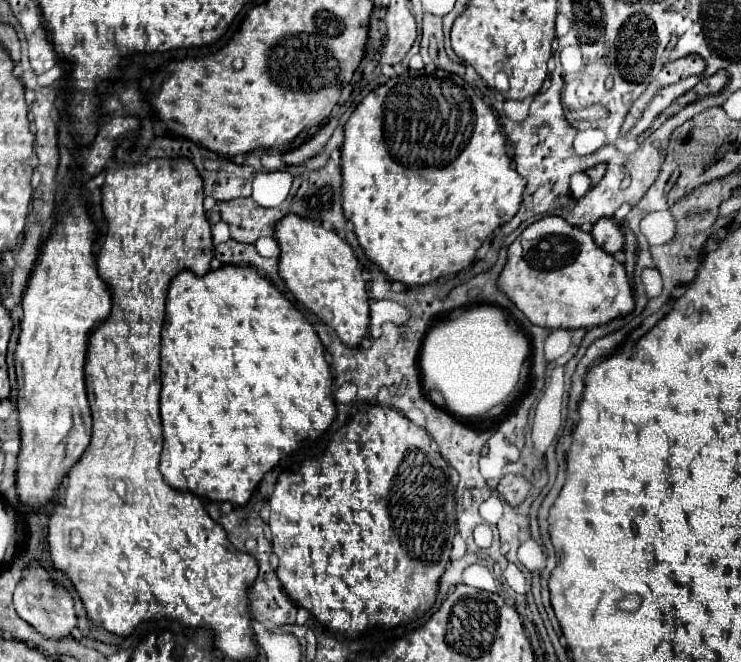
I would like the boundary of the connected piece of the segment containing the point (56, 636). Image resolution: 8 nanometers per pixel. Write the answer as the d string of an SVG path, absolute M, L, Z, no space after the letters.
M31 564L27 568L27 576L15 588L13 602L15 602L17 614L49 640L61 640L61 638L73 636L73 630L77 628L77 616L75 616L75 608L73 608L69 590L63 586L57 586L49 578L49 572L45 568L41 568L39 564Z

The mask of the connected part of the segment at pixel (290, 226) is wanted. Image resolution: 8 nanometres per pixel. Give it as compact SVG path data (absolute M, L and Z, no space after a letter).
M285 216L275 228L275 240L281 246L279 258L279 276L285 280L287 288L293 296L313 310L321 322L331 326L341 342L351 348L359 348L361 340L369 334L369 296L367 296L367 282L363 280L363 268L357 262L351 246L333 230L325 230L313 222L307 222L299 216Z

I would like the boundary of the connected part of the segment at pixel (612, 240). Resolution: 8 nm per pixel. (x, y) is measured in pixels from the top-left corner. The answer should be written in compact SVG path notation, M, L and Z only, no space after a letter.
M601 218L595 226L593 226L593 238L595 242L607 250L609 254L615 254L623 248L623 242L625 242L625 236L621 232L621 228L611 220L611 218Z

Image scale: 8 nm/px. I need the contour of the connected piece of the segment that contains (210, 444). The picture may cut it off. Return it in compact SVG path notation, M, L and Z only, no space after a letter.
M221 266L219 270L211 270L205 276L193 276L185 270L179 272L169 286L165 314L167 318L161 334L161 420L165 436L159 462L161 474L165 482L175 490L195 492L209 498L211 502L231 502L235 506L245 506L253 490L263 480L263 474L273 470L285 456L299 450L307 440L315 442L335 420L337 408L333 400L333 374L325 360L325 346L321 344L313 324L267 278L259 276L257 270L249 266Z

